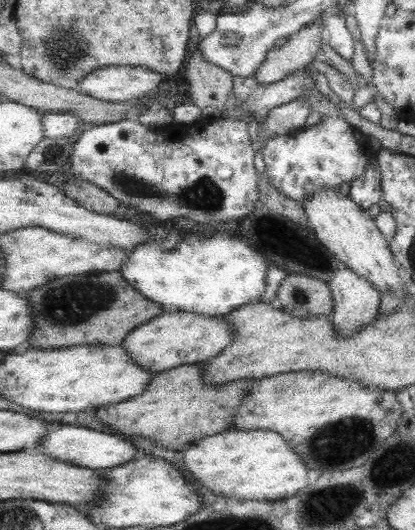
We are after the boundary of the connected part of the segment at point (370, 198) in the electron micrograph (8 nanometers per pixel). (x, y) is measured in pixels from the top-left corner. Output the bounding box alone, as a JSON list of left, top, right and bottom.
[350,156,384,210]

